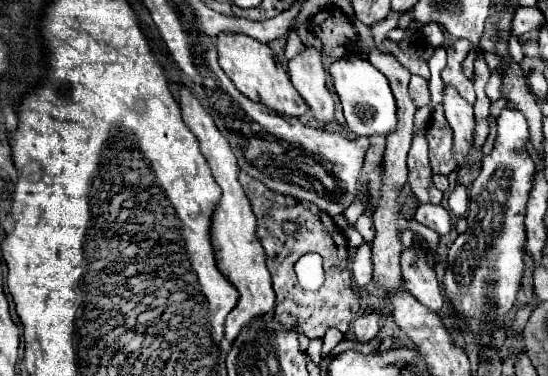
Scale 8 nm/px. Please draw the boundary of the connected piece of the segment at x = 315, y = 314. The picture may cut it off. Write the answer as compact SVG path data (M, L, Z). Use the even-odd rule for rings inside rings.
M243 184L243 188L257 216L259 240L267 252L267 268L271 272L273 288L277 294L275 318L285 328L297 326L309 338L321 338L325 330L331 326L339 328L341 332L347 332L349 322L357 318L359 312L359 294L353 290L353 274L349 272L349 260L347 260L349 254L347 254L347 242L343 232L335 226L329 214L325 212L311 214L309 208L305 208L299 200L291 196L275 194L263 184ZM287 222L299 226L295 234L287 234L283 230L283 224ZM307 252L317 252L323 256L325 284L319 288L319 292L303 290L293 272L295 262Z

